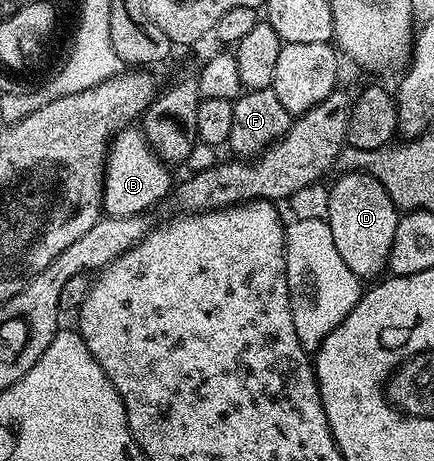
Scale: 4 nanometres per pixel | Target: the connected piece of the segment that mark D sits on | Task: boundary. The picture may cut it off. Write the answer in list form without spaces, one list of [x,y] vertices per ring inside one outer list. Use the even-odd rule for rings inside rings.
[[[345,172],[331,188],[327,196],[325,219],[333,232],[334,245],[342,261],[360,278],[375,276],[387,267],[389,246],[393,246],[393,234],[397,234],[397,222],[401,215],[393,198],[381,186],[376,176],[367,172]]]

